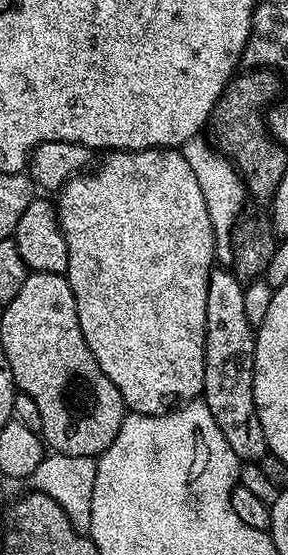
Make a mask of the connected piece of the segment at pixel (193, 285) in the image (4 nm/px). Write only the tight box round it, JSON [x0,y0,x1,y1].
[57,147,216,415]

